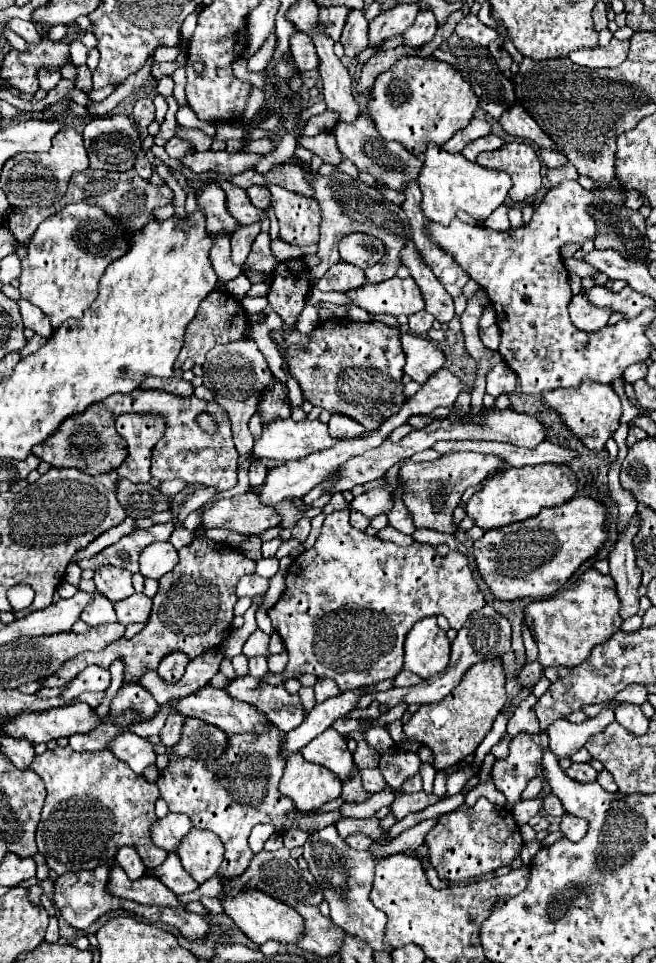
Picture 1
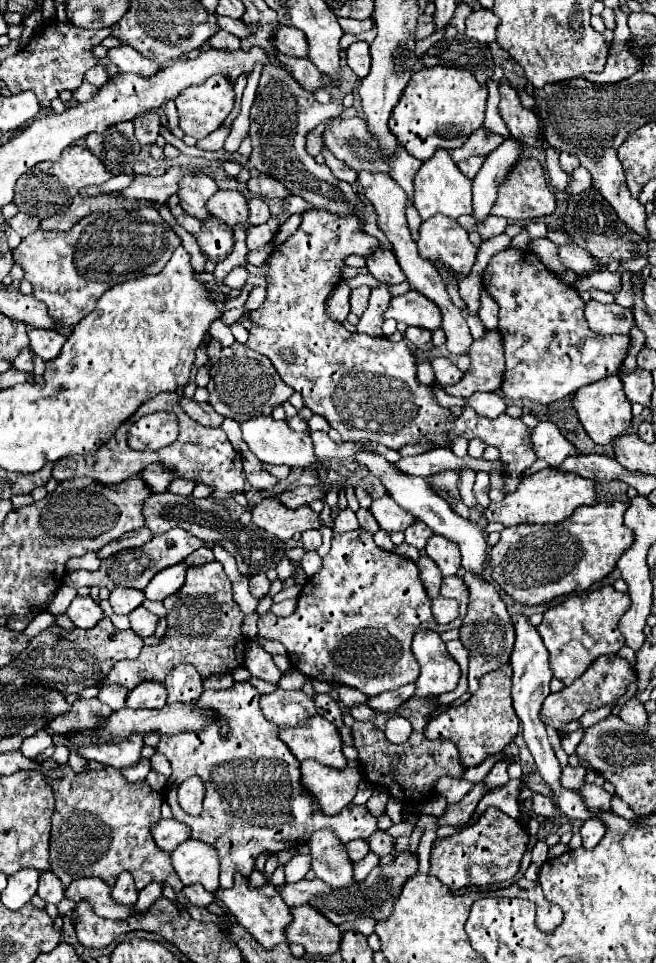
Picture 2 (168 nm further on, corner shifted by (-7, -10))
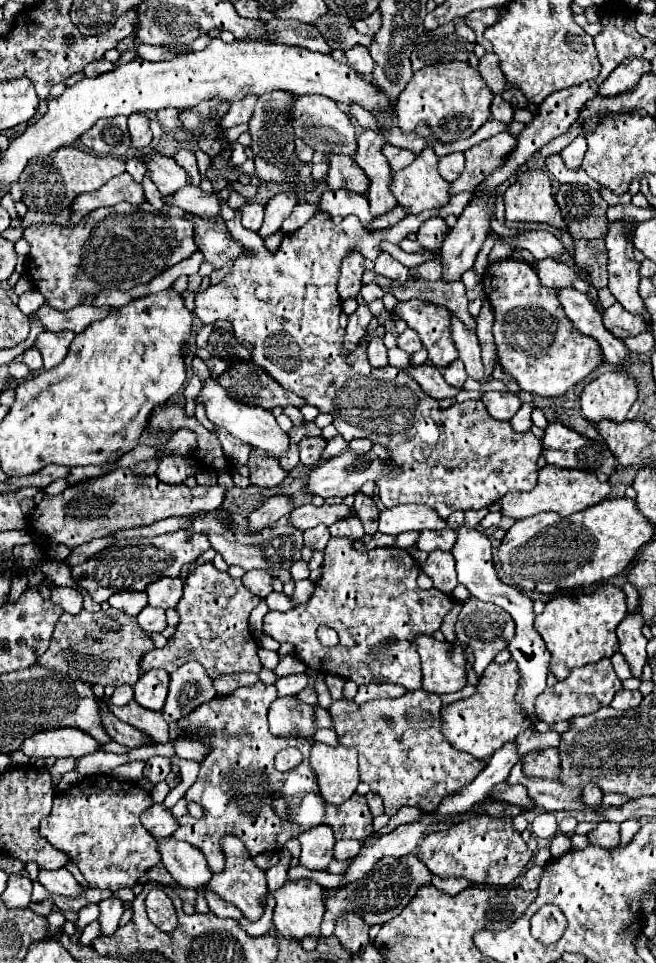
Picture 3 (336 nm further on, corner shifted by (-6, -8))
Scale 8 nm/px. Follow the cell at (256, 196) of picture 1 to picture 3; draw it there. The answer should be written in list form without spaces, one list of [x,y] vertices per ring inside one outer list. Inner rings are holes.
[[[248,201],[240,207],[240,213],[242,213],[242,225],[246,229],[252,229],[252,231],[258,231],[260,225],[262,225],[262,219],[264,219],[264,205],[260,203],[254,203],[254,201]]]

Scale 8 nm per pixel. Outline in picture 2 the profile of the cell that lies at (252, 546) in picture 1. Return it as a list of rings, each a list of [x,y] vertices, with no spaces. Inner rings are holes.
[[[155,493],[153,499],[149,499],[149,503],[145,503],[145,521],[147,521],[147,529],[153,535],[163,535],[165,531],[169,531],[173,527],[179,527],[179,529],[185,529],[191,535],[203,539],[205,543],[221,545],[225,551],[229,551],[235,557],[239,571],[243,575],[253,575],[261,569],[263,571],[275,569],[287,551],[287,545],[283,541],[261,531],[255,523],[241,525],[239,521],[235,521],[231,517],[231,513],[221,503],[217,503],[211,497],[195,499],[193,495],[183,497],[183,495],[173,495],[173,493],[159,493],[159,495]]]

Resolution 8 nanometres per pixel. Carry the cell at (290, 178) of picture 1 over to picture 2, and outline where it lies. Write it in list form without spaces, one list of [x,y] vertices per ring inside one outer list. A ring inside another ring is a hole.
[[[261,173],[257,179],[249,179],[247,189],[263,199],[285,199],[289,197],[289,193],[285,191],[285,187],[281,183],[277,183],[275,179],[271,179],[269,175]]]

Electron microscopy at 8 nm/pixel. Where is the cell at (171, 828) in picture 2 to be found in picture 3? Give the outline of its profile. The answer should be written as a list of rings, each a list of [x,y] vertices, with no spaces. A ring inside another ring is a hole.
[[[156,803],[148,811],[144,811],[140,821],[146,827],[146,831],[152,837],[156,837],[158,841],[172,837],[172,833],[176,831],[176,819],[172,817],[172,813],[162,803]]]

